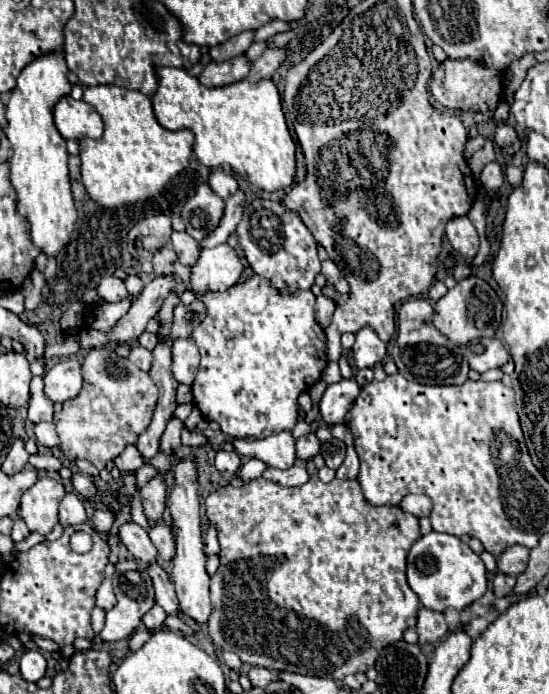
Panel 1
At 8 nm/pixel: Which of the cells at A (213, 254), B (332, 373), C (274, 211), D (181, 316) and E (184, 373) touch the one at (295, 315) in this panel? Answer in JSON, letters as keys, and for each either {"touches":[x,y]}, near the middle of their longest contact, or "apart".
{"A":{"touches":[218,292]},"B":{"touches":[324,369]},"C":{"touches":[275,289]},"D":{"touches":[204,316]},"E":{"touches":[199,358]}}

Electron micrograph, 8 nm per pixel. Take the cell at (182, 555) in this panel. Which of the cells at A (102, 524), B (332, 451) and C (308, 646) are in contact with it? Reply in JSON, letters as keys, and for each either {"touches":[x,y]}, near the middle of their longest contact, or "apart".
{"A":"apart","B":"apart","C":{"touches":[209,600]}}

